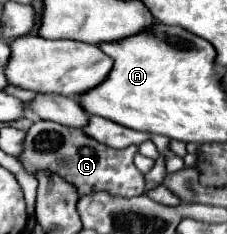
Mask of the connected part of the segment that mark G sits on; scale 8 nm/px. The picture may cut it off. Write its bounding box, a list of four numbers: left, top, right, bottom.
[19,121,145,197]

